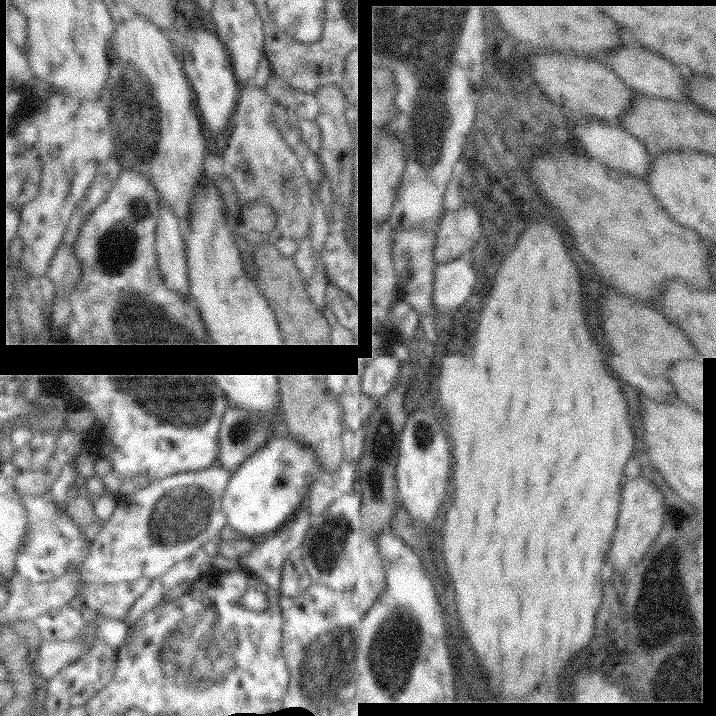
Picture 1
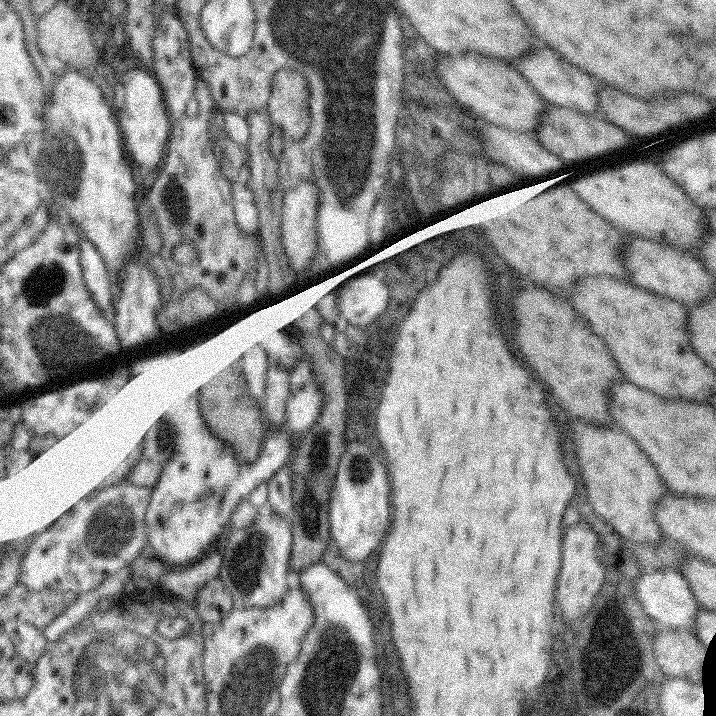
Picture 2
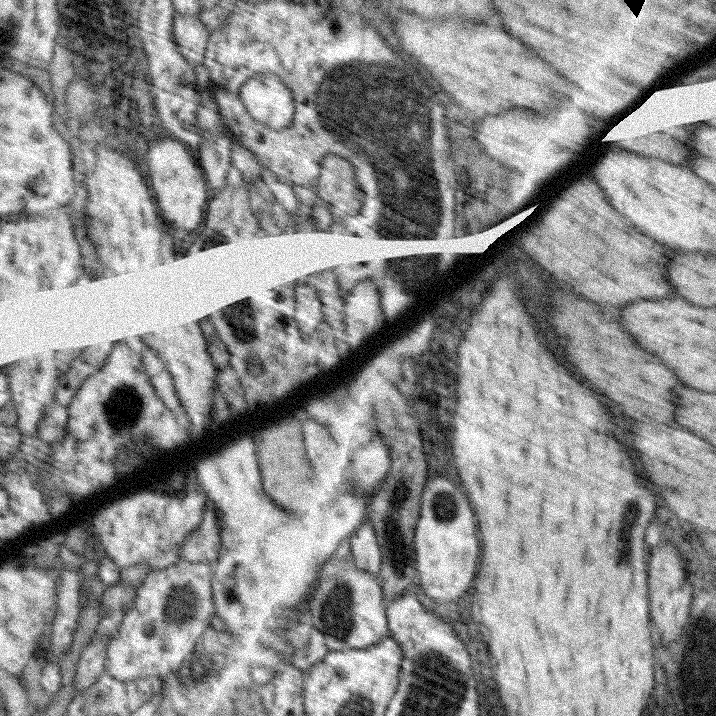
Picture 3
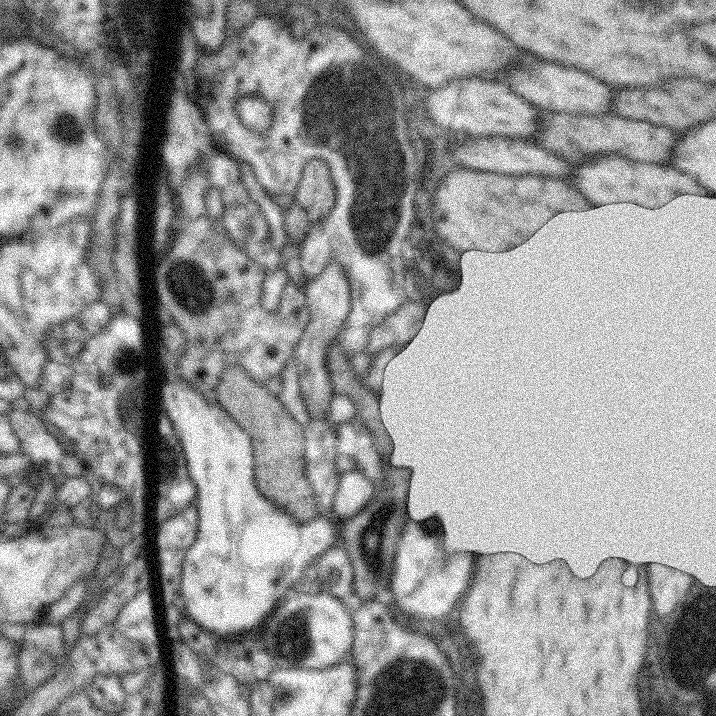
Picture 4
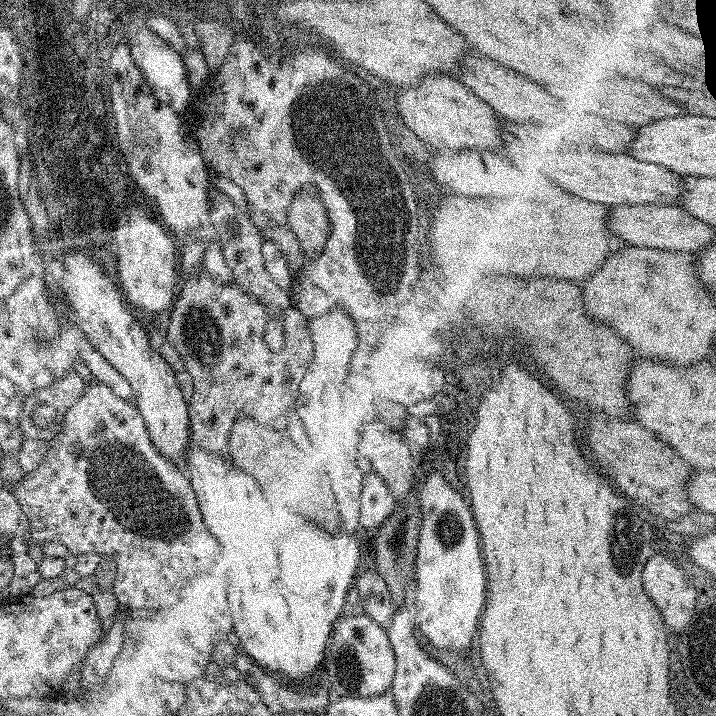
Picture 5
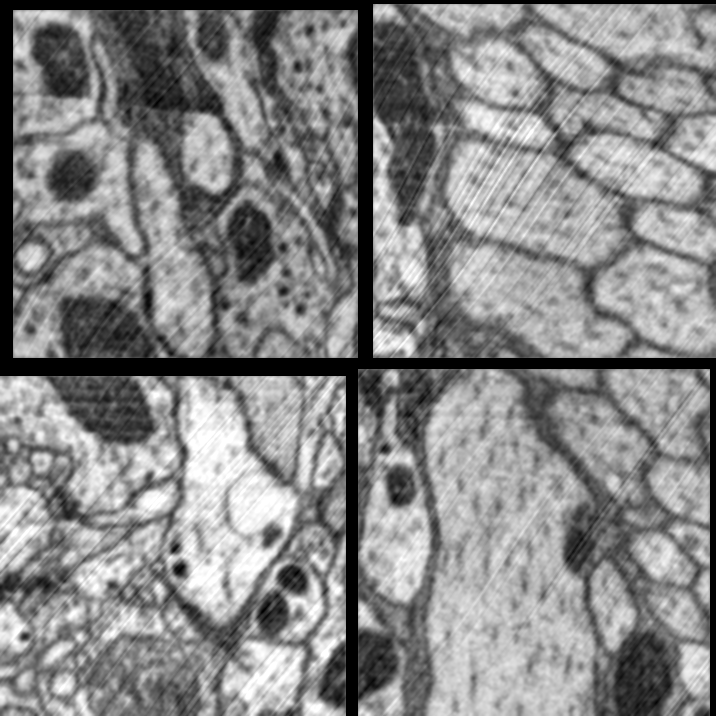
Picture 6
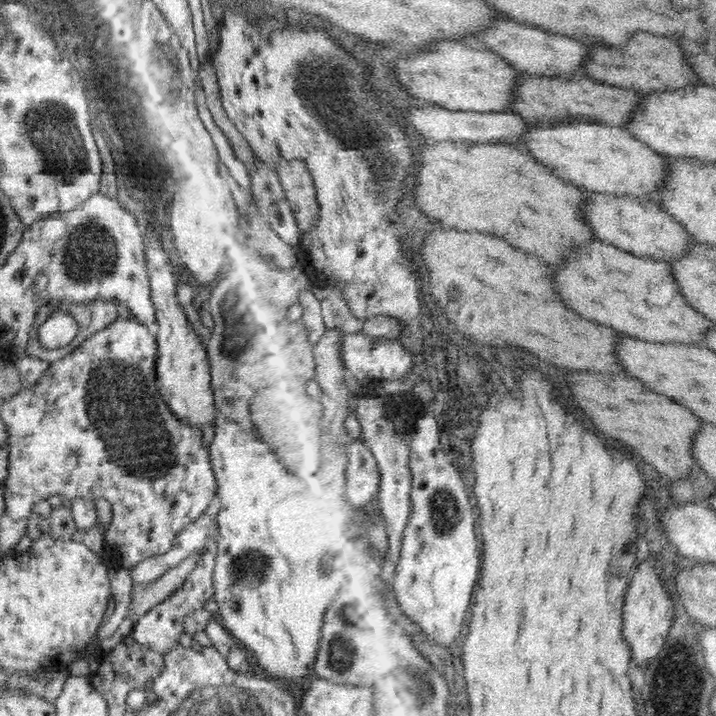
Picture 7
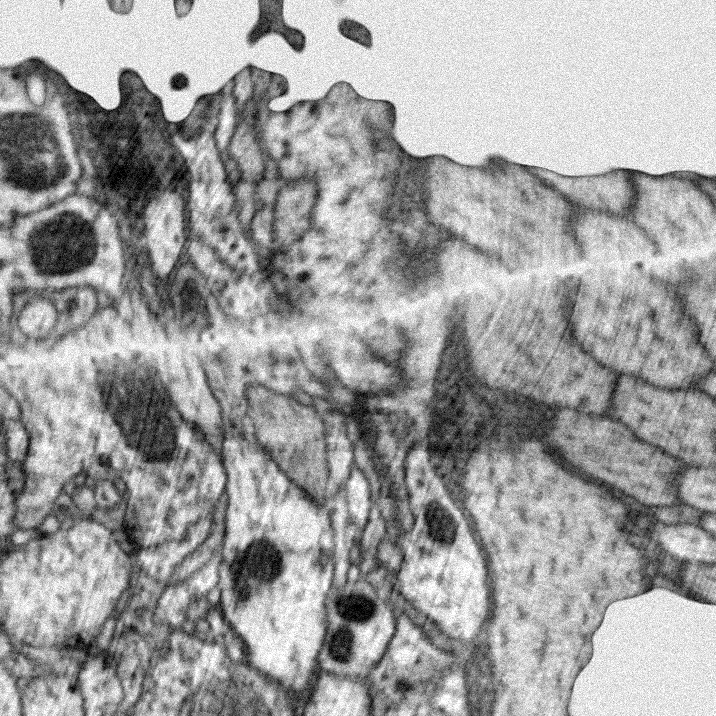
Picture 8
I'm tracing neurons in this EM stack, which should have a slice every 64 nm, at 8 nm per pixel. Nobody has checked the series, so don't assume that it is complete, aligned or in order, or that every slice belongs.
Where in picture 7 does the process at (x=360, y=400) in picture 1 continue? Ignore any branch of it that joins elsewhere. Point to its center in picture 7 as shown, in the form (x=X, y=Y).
(x=279, y=558)

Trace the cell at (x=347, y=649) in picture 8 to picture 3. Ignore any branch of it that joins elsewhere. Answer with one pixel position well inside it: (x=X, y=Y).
(x=351, y=609)

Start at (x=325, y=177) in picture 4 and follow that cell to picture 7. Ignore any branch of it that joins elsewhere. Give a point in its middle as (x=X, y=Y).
(x=296, y=180)

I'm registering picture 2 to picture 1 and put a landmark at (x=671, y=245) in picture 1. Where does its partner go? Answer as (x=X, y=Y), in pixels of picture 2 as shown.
(x=602, y=245)

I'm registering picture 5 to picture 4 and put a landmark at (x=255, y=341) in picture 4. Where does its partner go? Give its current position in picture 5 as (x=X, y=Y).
(x=259, y=375)

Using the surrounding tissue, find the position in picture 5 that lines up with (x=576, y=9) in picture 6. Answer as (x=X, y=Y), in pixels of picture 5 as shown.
(x=488, y=26)

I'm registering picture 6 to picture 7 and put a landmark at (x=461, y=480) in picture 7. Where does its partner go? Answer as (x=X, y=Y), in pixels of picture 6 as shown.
(x=414, y=459)

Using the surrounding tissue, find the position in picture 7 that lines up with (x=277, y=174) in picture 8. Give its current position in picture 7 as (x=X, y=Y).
(x=264, y=155)

